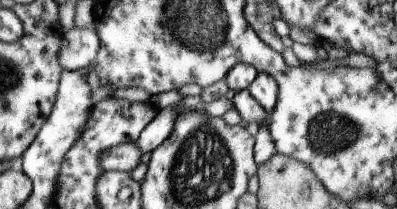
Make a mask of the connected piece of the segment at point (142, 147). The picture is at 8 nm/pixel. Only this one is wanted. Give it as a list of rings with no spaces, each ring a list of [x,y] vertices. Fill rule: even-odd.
[[[168,105],[162,109],[158,109],[156,115],[149,121],[147,126],[143,127],[143,130],[141,130],[133,143],[139,149],[140,154],[151,152],[159,144],[167,140],[174,127],[176,118],[180,113],[191,109],[197,109],[197,107],[187,109],[177,107],[177,105]]]

